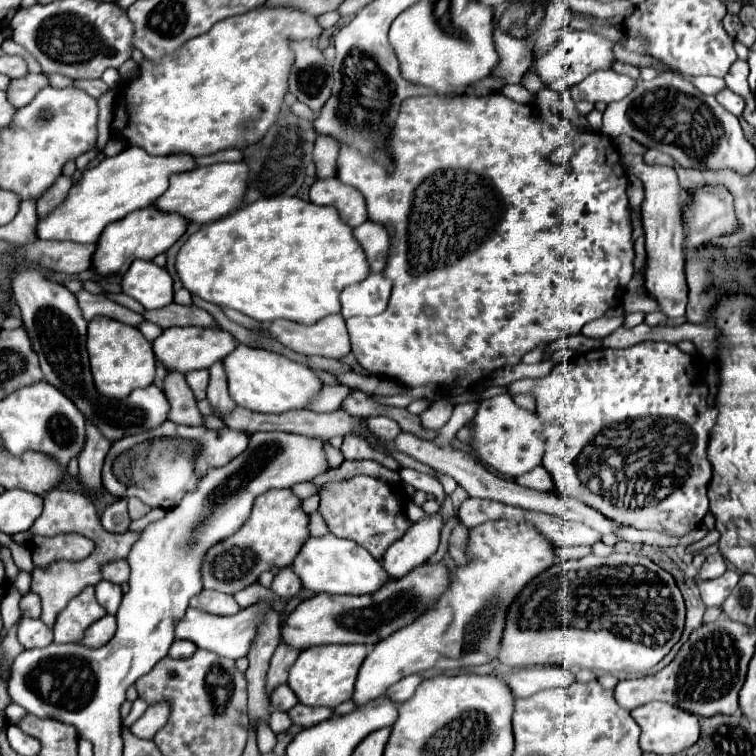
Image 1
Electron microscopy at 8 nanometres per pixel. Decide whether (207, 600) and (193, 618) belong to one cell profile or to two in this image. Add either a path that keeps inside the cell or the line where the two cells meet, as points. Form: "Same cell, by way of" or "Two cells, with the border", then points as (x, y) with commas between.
Two cells, with the border (189, 606), (222, 617), (235, 615), (241, 609)

